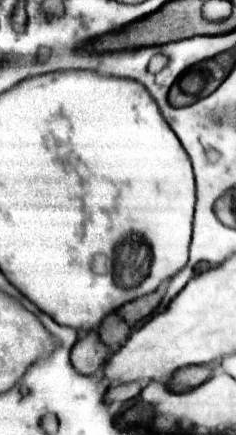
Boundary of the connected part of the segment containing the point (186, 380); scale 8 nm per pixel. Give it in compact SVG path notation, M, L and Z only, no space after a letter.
M202 365L202 367L184 367L178 373L174 373L174 377L168 381L168 385L174 391L184 391L184 389L192 389L192 387L204 383L210 375L212 375L212 369L208 365Z

